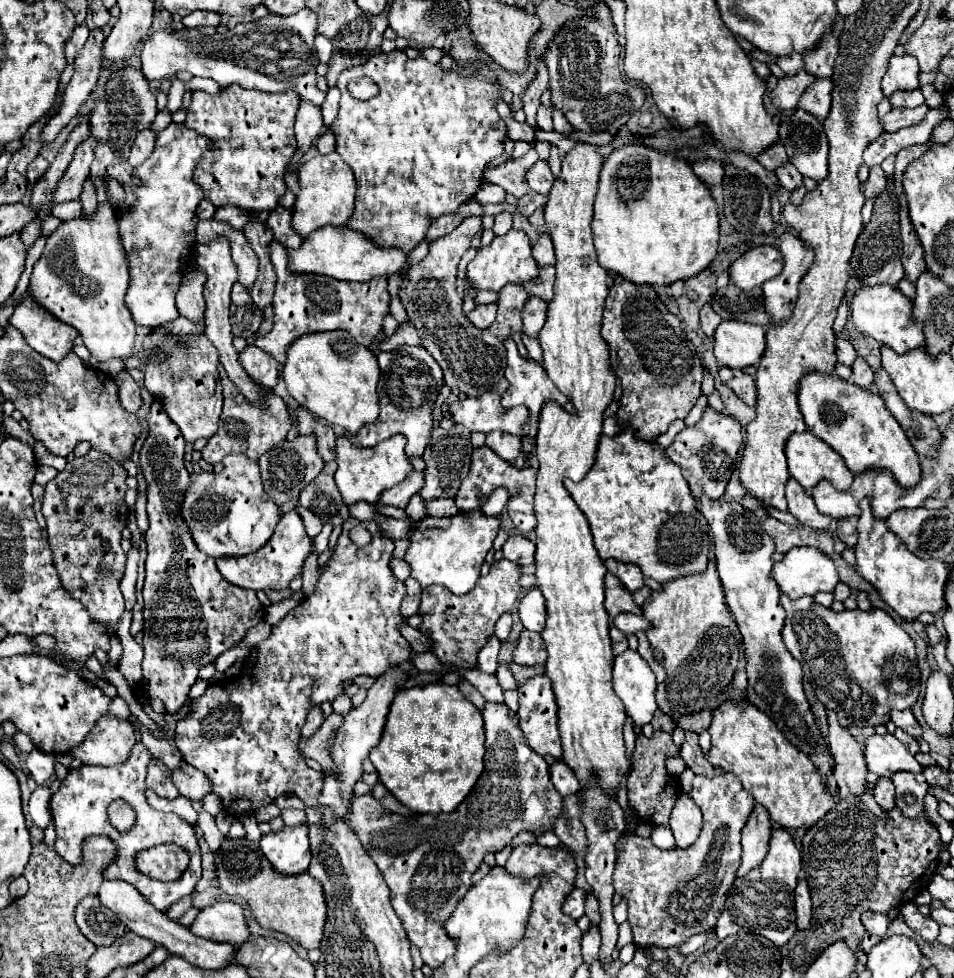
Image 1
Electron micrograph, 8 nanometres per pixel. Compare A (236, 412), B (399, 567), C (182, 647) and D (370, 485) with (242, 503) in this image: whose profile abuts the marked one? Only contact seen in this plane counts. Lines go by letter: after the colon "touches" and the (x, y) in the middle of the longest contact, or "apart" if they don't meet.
A: touches (240, 454)
B: apart
C: touches (187, 524)
D: apart

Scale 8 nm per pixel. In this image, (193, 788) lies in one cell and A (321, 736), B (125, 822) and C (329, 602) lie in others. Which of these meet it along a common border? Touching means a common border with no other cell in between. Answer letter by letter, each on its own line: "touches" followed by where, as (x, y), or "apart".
A: apart
B: apart
C: touches (201, 771)

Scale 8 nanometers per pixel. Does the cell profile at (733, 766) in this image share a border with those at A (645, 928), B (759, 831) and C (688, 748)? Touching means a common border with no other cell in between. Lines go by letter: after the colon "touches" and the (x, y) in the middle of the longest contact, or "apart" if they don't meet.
A: touches (742, 784)
B: touches (767, 810)
C: touches (709, 761)

